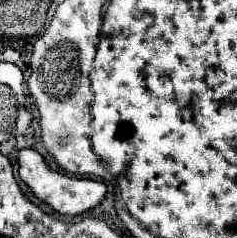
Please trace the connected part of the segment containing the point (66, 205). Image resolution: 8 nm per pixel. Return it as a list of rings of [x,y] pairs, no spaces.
[[[22,149],[18,153],[18,165],[20,165],[20,169],[18,169],[20,179],[30,187],[30,191],[38,199],[48,203],[60,215],[72,215],[72,217],[82,215],[82,213],[94,209],[96,205],[100,205],[106,195],[106,185],[100,181],[82,179],[82,177],[68,177],[64,173],[50,169],[48,163],[44,161],[44,157],[36,149]]]

